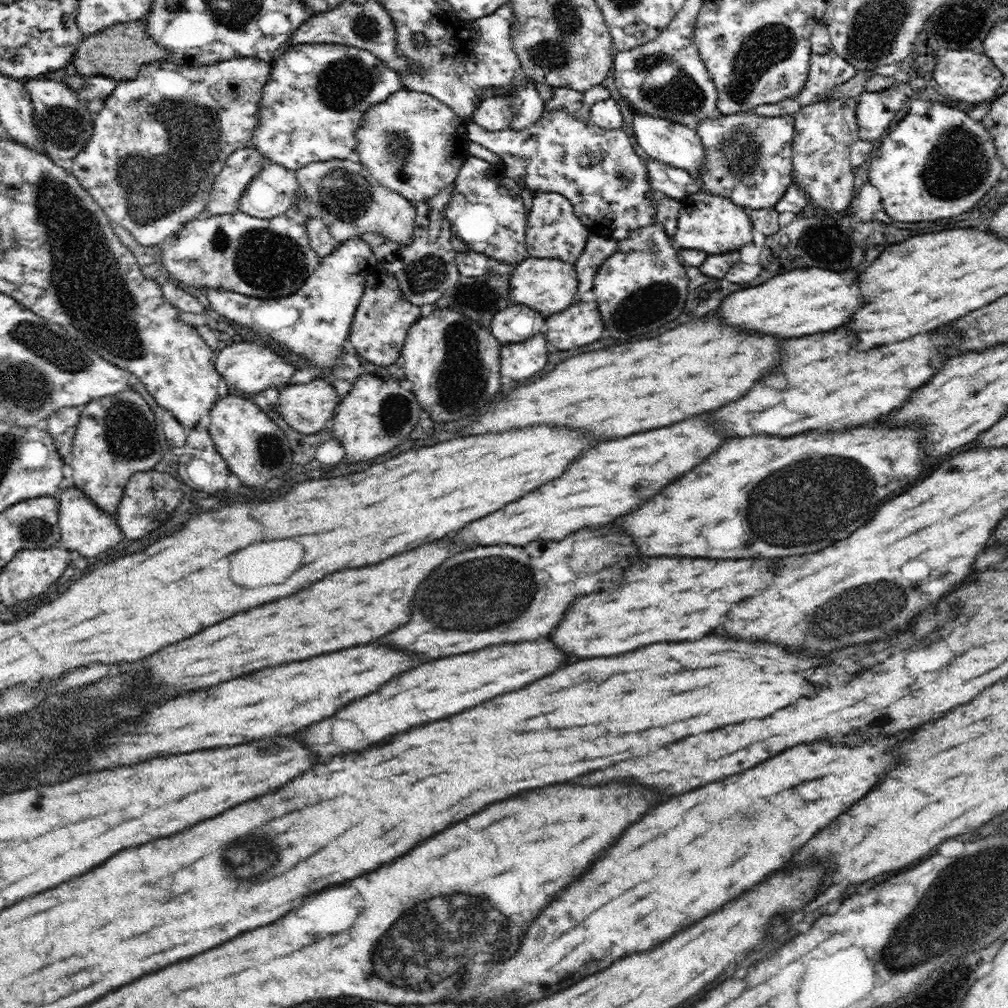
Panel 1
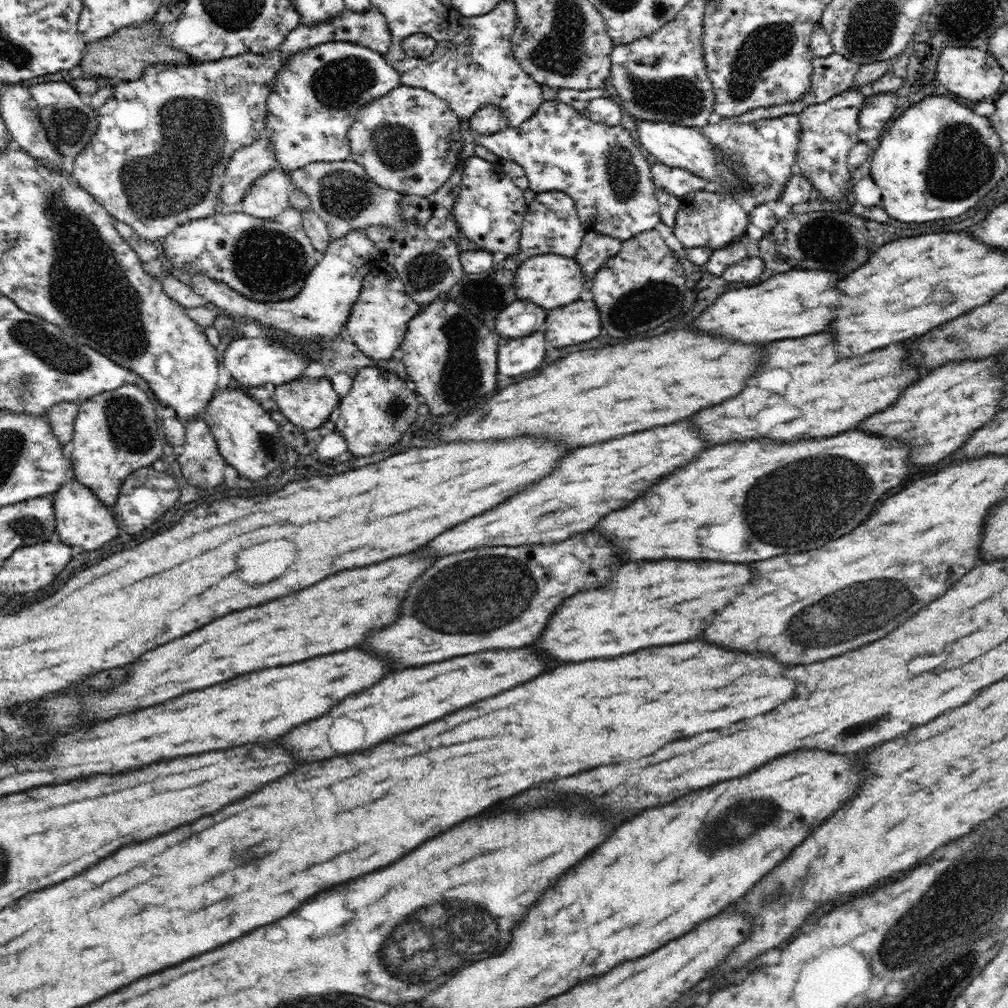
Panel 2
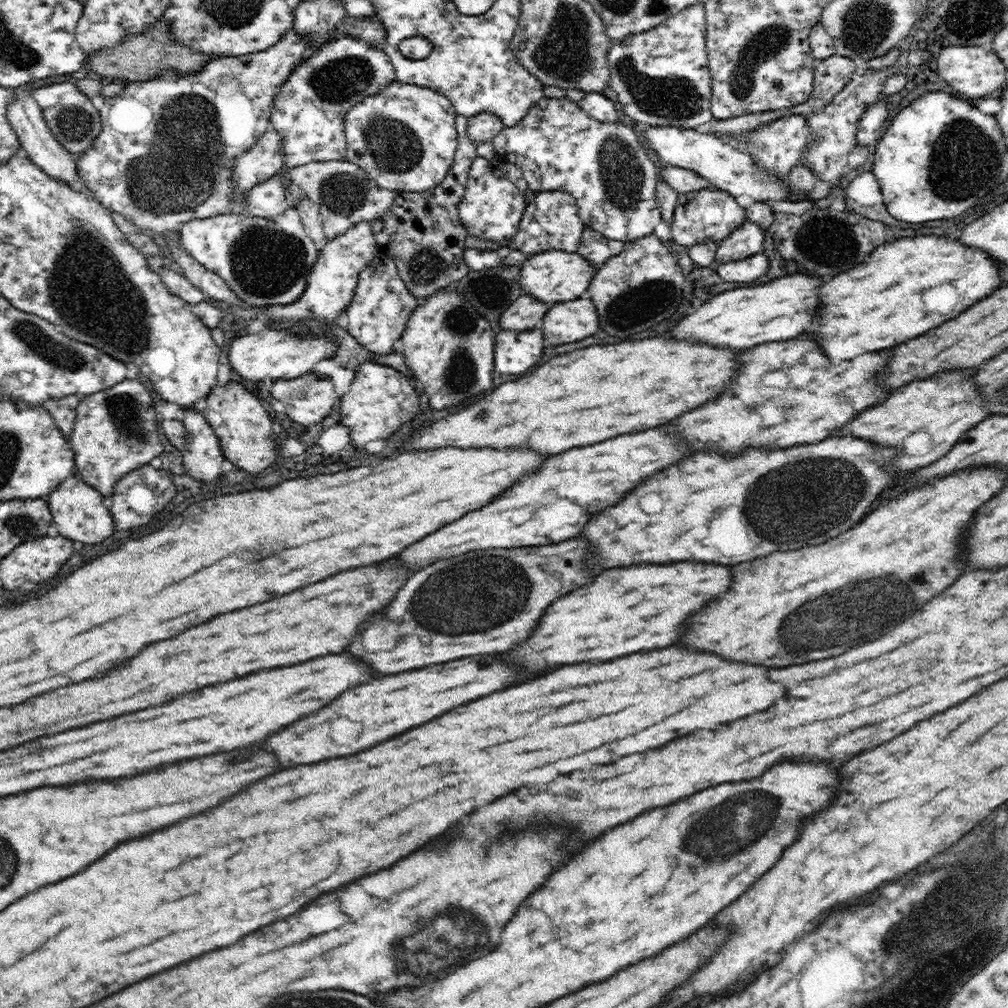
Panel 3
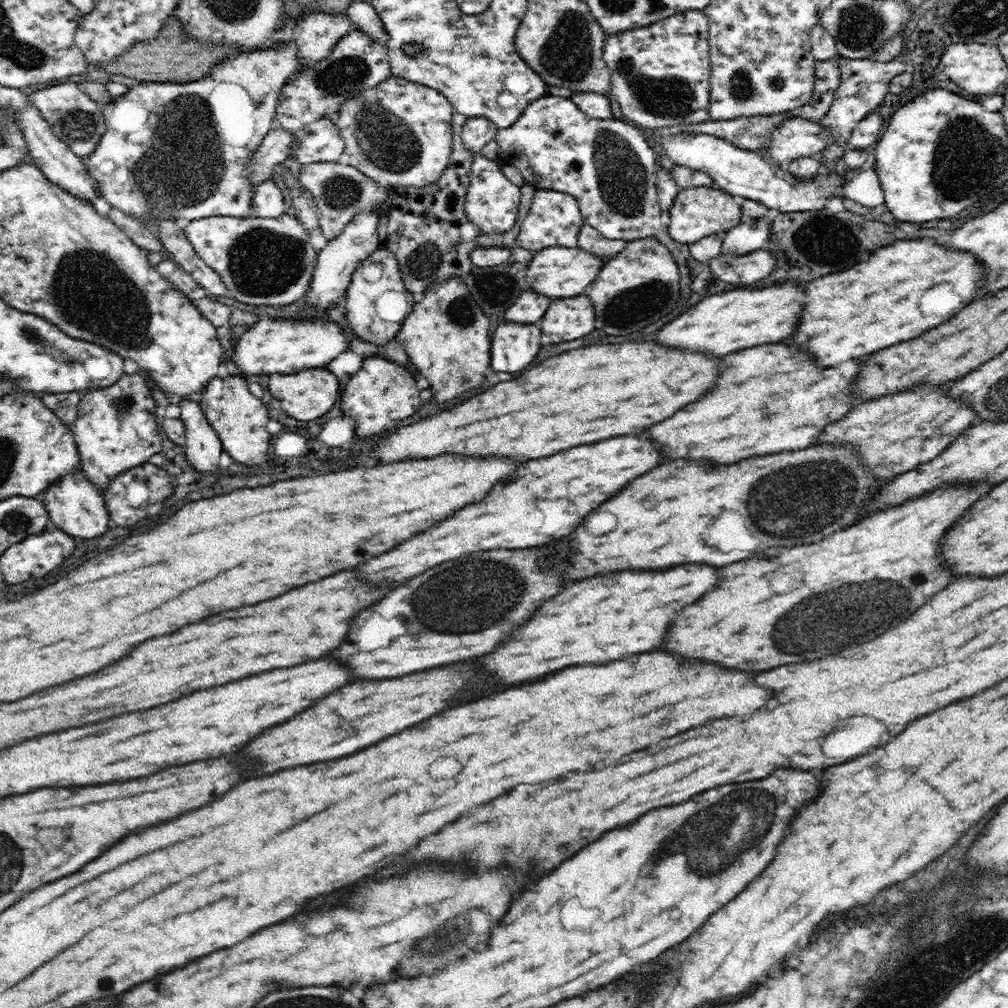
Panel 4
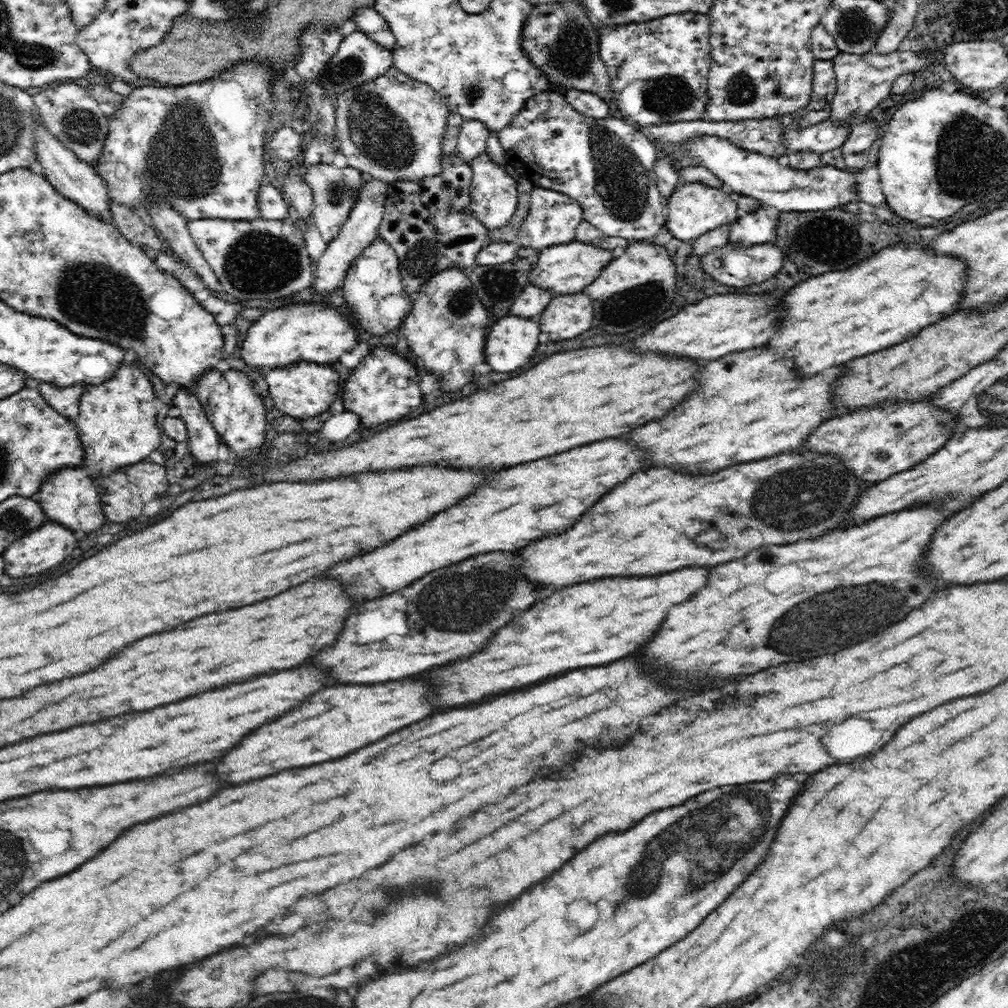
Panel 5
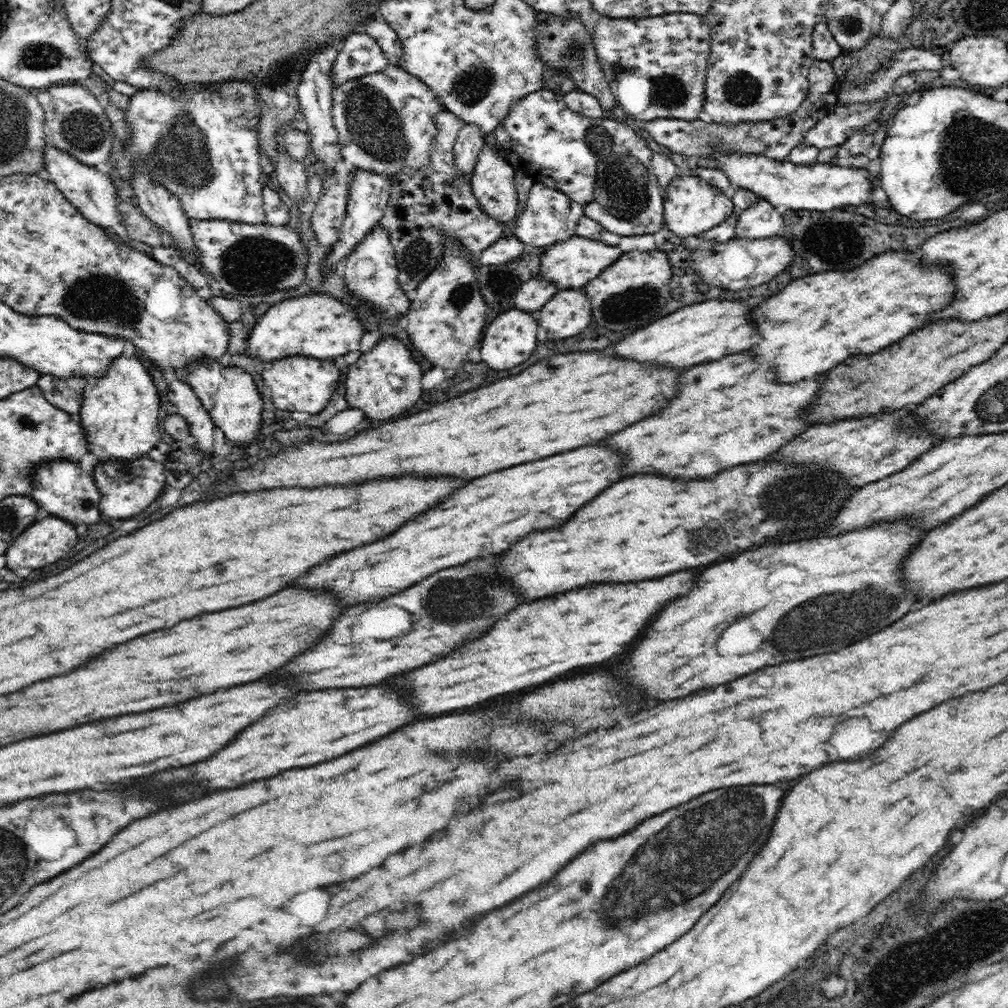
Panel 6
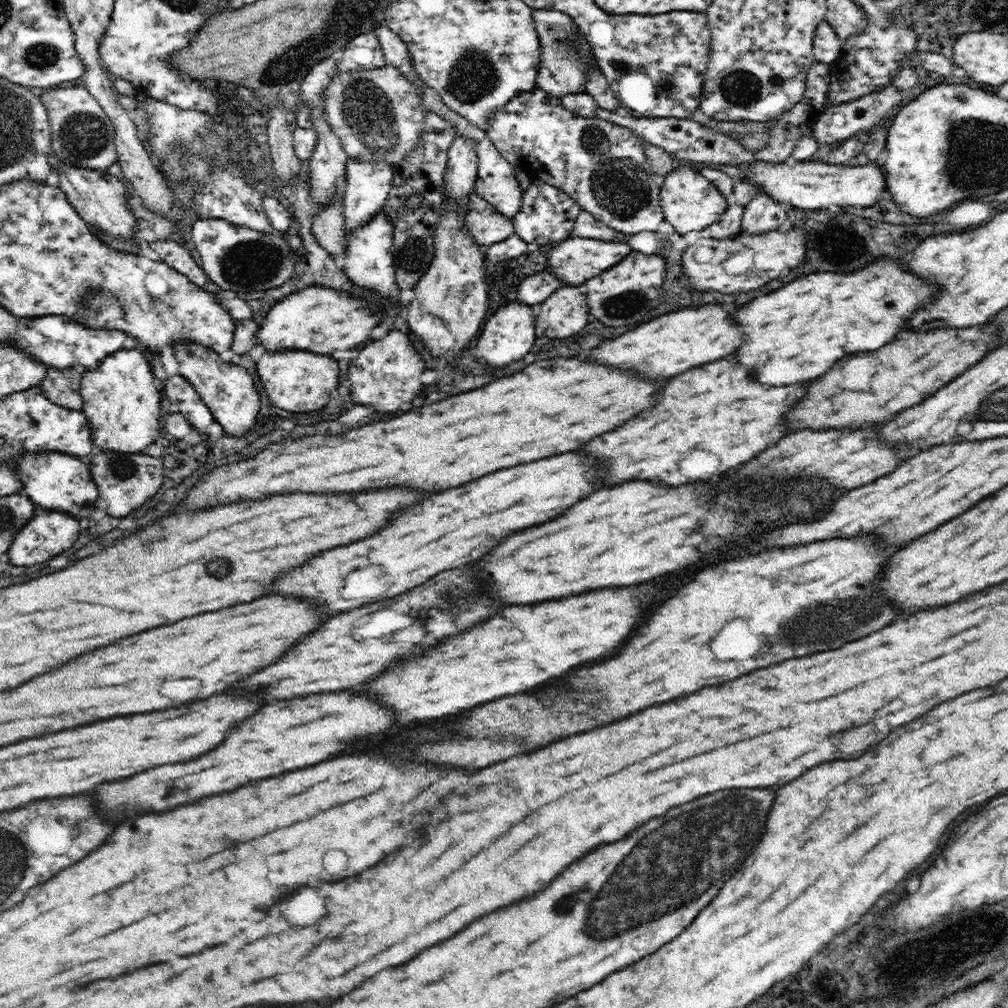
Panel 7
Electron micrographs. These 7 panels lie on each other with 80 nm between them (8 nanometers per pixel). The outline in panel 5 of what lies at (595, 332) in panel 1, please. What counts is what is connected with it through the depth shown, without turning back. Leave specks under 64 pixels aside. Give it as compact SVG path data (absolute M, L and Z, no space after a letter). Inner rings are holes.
M576 292L572 296L554 296L546 310L540 314L542 342L568 340L590 330L594 320L592 301L586 294Z

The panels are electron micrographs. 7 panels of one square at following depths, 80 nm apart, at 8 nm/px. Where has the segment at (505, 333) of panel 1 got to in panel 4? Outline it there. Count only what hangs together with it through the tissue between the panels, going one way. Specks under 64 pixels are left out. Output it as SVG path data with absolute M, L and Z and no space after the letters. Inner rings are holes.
M528 289L518 298L518 302L505 312L505 320L518 324L534 324L544 316L553 299Z

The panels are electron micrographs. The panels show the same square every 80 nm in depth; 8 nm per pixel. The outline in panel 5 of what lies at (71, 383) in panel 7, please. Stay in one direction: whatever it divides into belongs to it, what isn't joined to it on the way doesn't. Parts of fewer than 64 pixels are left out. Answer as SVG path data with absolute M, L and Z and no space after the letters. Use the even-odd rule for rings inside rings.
M43 383L39 385L41 395L46 402L62 416L76 420L79 415L79 402L84 394L84 385L72 385L66 388Z

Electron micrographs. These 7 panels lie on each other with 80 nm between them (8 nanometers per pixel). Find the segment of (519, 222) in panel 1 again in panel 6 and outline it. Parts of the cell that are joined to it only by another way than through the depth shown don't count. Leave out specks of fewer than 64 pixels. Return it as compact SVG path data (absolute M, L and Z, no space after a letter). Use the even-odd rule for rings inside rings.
M485 140L478 157L479 160L470 176L472 192L478 199L480 208L483 208L490 218L506 223L516 216L516 210L518 210L518 197L514 185L516 170L512 168L512 165L500 154L496 147L485 142Z

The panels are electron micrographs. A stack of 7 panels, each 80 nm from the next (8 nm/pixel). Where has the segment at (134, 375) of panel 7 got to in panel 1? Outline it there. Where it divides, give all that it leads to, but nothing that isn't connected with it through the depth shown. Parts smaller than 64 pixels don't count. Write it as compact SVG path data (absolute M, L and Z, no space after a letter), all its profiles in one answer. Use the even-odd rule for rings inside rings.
M132 389L88 402L78 421L69 464L75 487L96 507L115 516L128 479L135 472L153 469L162 460L162 448L155 432L159 424L146 400Z

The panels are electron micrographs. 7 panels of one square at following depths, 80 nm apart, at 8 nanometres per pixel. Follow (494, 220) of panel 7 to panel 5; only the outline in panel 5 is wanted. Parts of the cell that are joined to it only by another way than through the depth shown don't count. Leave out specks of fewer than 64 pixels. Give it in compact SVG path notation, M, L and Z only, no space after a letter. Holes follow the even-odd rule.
M450 112L446 132L442 138L442 172L422 180L396 180L388 183L385 213L379 226L379 235L398 255L402 286L411 298L420 286L446 268L457 266L471 275L477 265L477 254L490 244L490 229L473 215L471 209L472 167L464 161L457 147L457 138L464 117Z

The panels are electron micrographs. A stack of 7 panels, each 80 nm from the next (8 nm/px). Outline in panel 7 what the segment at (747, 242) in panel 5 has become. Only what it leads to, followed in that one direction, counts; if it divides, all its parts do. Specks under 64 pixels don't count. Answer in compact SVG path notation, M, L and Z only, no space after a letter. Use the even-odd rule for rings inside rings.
M758 187L756 196L746 204L741 222L741 232L764 234L770 230L784 230L786 226L786 204L776 202L768 193Z

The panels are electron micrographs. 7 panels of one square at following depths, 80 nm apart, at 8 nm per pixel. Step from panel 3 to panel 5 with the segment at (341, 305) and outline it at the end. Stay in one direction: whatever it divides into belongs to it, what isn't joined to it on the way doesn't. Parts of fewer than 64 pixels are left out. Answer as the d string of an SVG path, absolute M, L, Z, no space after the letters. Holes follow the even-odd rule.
M364 176L366 184L362 186L362 192L350 210L348 220L341 226L340 232L332 242L327 243L326 250L317 260L315 275L315 290L320 296L328 296L334 290L342 289L346 272L356 256L360 256L366 246L370 246L379 234L379 226L385 213L385 202L388 194L388 183L382 182L371 176Z

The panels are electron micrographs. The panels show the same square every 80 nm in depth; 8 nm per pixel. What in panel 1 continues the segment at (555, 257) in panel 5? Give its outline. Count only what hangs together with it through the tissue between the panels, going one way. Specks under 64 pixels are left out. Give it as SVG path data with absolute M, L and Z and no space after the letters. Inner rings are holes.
M528 257L516 265L509 280L509 297L515 304L525 304L544 318L566 310L575 302L578 277L574 264L558 258Z

